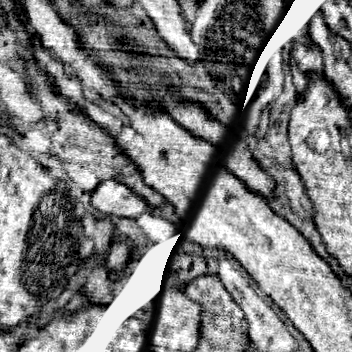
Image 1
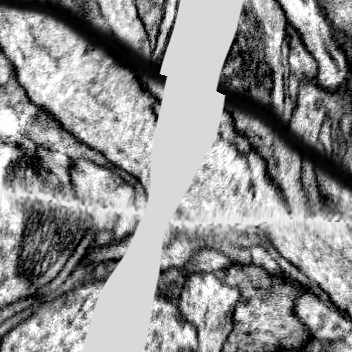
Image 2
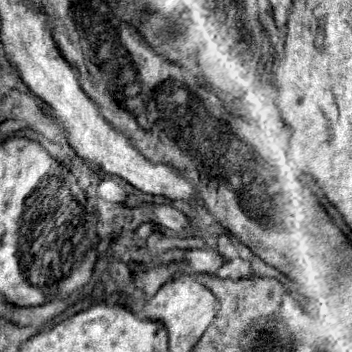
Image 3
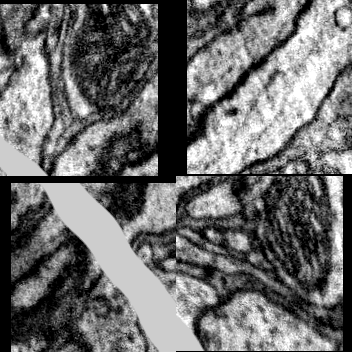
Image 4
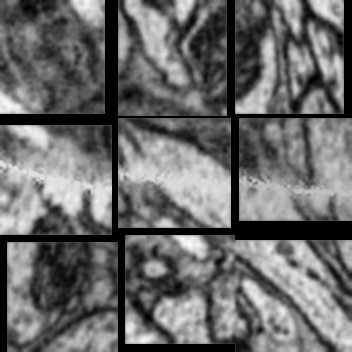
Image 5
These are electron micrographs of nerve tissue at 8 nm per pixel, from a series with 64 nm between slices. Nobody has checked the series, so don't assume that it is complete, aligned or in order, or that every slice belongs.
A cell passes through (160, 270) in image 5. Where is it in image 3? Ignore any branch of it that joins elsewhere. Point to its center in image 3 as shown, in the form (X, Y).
(240, 268)

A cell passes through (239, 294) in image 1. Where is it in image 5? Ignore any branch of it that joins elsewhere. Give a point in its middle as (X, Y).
(279, 323)

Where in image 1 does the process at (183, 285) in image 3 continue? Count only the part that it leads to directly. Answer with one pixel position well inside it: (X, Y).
(168, 322)

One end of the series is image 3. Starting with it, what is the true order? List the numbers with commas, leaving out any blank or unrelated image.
3, 4, 2, 1, 5

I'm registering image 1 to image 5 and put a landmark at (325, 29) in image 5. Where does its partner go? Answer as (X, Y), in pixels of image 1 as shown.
(342, 46)

